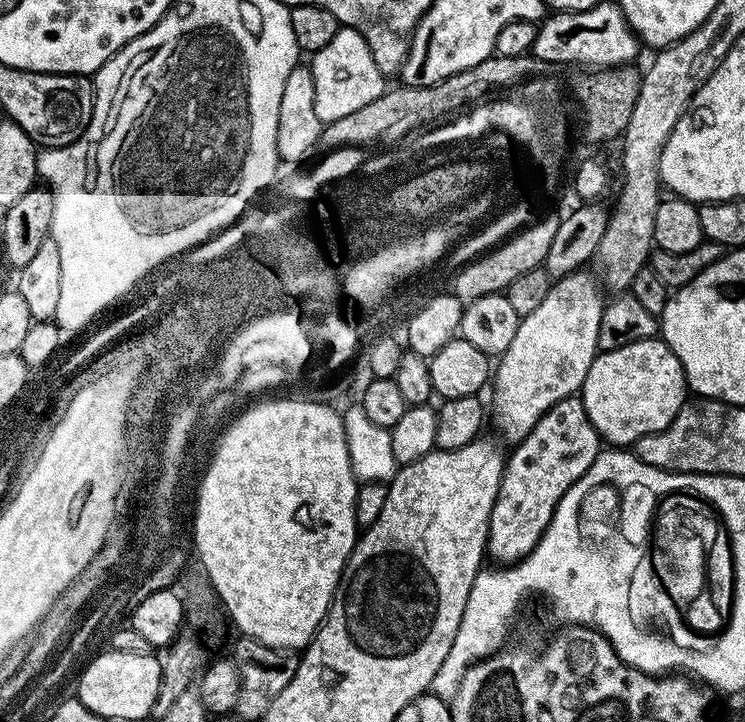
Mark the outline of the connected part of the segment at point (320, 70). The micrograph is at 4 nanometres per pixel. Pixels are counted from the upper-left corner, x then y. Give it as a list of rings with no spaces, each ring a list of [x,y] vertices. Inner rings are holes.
[[[342,26],[322,50],[311,53],[310,60],[314,114],[318,114],[321,125],[333,124],[346,118],[346,114],[354,114],[354,110],[362,110],[366,102],[374,102],[386,91],[385,73],[374,62],[358,30]]]

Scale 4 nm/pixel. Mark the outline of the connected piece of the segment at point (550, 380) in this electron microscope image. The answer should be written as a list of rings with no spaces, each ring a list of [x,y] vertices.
[[[588,270],[569,272],[555,281],[546,294],[545,300],[536,307],[529,316],[521,319],[518,334],[514,334],[514,342],[499,357],[494,368],[494,384],[496,380],[496,424],[500,432],[511,442],[519,442],[534,430],[534,426],[558,402],[567,396],[577,395],[584,387],[584,379],[598,354],[598,322],[602,322],[602,310],[606,296],[600,293],[601,285],[588,273]]]

